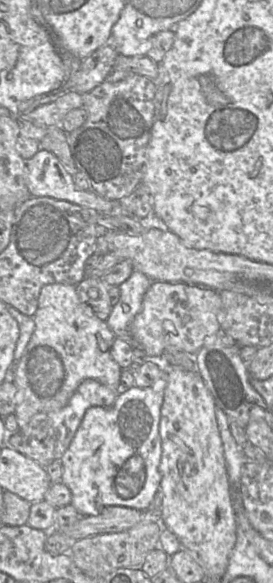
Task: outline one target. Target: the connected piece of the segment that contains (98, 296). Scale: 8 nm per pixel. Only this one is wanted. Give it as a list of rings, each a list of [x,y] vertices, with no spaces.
[[[86,277],[76,284],[76,291],[81,301],[89,305],[97,317],[106,320],[113,308],[111,287],[102,277]]]

